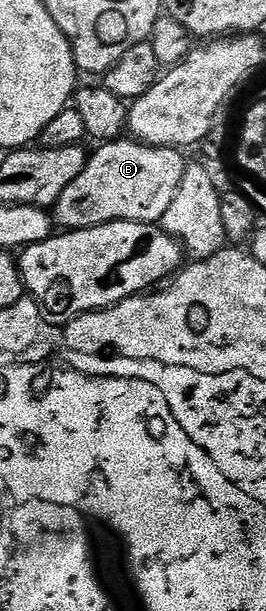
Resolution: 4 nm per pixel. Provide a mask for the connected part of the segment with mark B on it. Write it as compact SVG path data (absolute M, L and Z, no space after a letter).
M128 136L97 145L95 149L91 151L86 168L82 168L82 173L67 186L66 192L58 196L54 207L55 225L71 231L94 228L112 221L159 223L178 193L178 184L182 184L186 165L186 159L180 155L183 153L175 146L148 146Z

